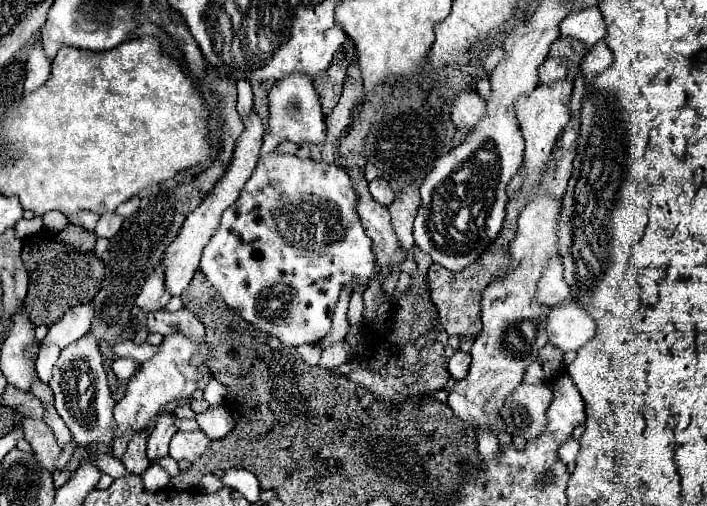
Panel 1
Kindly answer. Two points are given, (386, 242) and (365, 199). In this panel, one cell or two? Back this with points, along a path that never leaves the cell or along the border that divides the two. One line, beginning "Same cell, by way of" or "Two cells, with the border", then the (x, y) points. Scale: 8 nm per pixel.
Same cell, by way of (387, 238), (373, 218)

